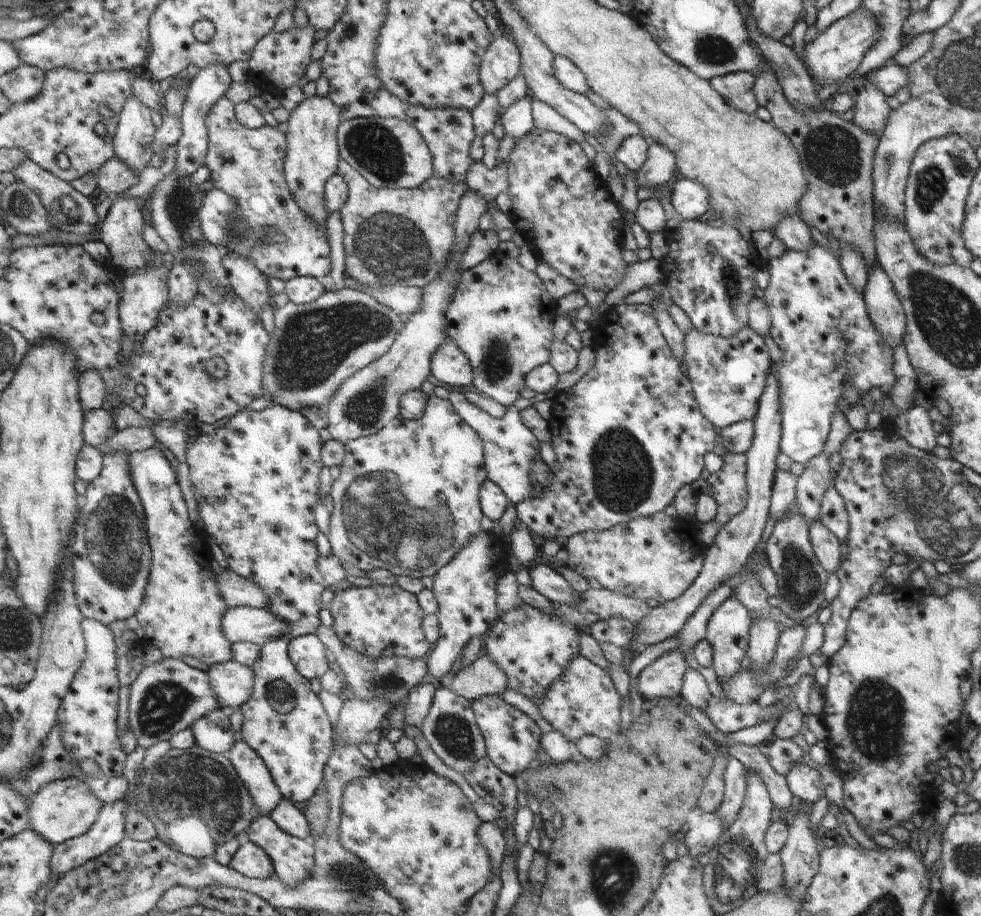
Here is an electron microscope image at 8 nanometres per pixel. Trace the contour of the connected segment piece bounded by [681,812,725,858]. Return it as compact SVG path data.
M717 812L715 814L701 814L699 824L695 828L691 828L687 834L683 834L685 838L681 842L687 846L689 856L695 858L703 852L709 852L723 830L725 830L725 822Z

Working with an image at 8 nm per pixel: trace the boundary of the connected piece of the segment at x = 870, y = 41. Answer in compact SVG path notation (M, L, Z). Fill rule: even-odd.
M855 10L847 14L845 18L835 20L831 26L827 26L815 40L811 40L805 46L805 68L813 80L825 88L827 84L837 84L849 78L857 66L861 64L863 56L871 50L875 40L879 38L879 24L877 18L871 16L867 10Z

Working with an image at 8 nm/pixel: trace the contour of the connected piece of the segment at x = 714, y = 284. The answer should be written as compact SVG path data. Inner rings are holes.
M681 220L679 228L673 232L673 242L667 242L669 250L659 260L659 270L663 274L663 282L669 286L671 300L685 312L685 316L691 320L693 328L697 328L703 334L709 336L723 336L729 338L737 334L743 326L747 326L747 304L753 300L753 262L747 242L739 236L739 232L733 226L721 224L721 226L709 226L705 220Z

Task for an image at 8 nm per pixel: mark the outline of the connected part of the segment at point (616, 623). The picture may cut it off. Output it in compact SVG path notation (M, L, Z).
M613 616L613 618L599 620L593 626L589 626L589 634L597 642L609 642L609 644L625 650L629 646L631 636L633 636L633 628L635 628L633 622Z

